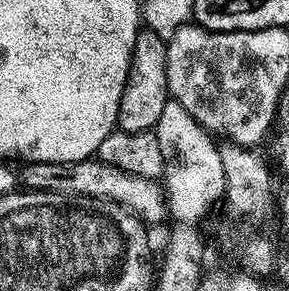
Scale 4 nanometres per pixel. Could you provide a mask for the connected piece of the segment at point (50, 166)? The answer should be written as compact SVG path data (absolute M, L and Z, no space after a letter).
M90 158L69 163L24 163L18 171L20 185L28 191L49 191L63 193L67 197L93 196L97 199L113 200L136 212L147 224L159 222L166 217L166 197L158 181L139 178L138 175L127 174L109 163Z

